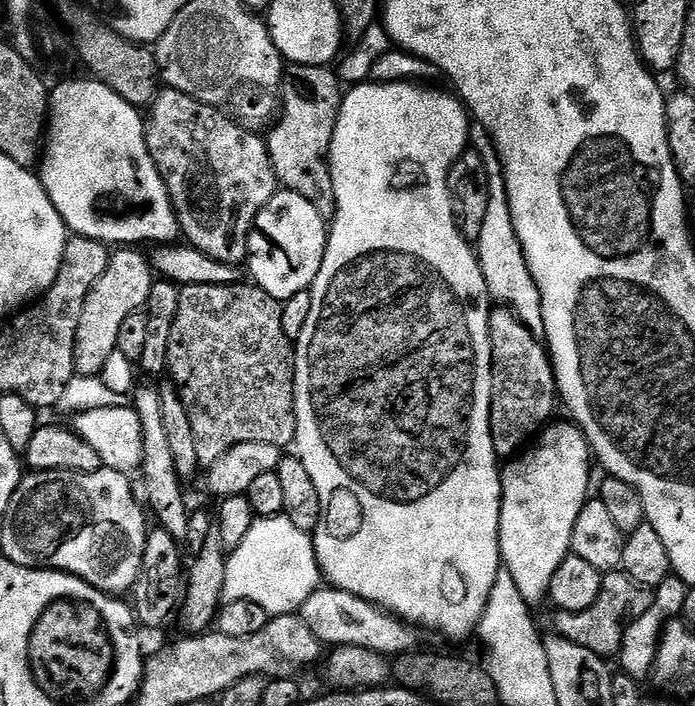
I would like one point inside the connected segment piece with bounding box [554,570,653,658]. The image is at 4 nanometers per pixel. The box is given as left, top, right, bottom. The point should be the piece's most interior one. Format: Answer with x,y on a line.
600,627

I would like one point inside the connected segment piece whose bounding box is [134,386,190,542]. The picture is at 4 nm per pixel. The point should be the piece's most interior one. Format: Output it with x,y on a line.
162,488

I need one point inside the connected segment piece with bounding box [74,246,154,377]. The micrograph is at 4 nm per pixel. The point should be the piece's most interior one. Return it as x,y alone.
125,285

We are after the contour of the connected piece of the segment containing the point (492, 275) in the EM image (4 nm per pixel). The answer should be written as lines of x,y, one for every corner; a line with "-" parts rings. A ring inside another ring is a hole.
473,123
470,128
470,144
482,158
484,169
488,175
488,205
486,206
486,222
482,222
482,234
478,241
480,269
486,278
489,297
497,305
511,308
516,316
538,338
544,335
544,319
542,318
542,298
530,270
526,266
526,258
522,246
518,242
518,234
514,230
514,222
508,205
508,191
504,185
504,171
492,139
481,124

